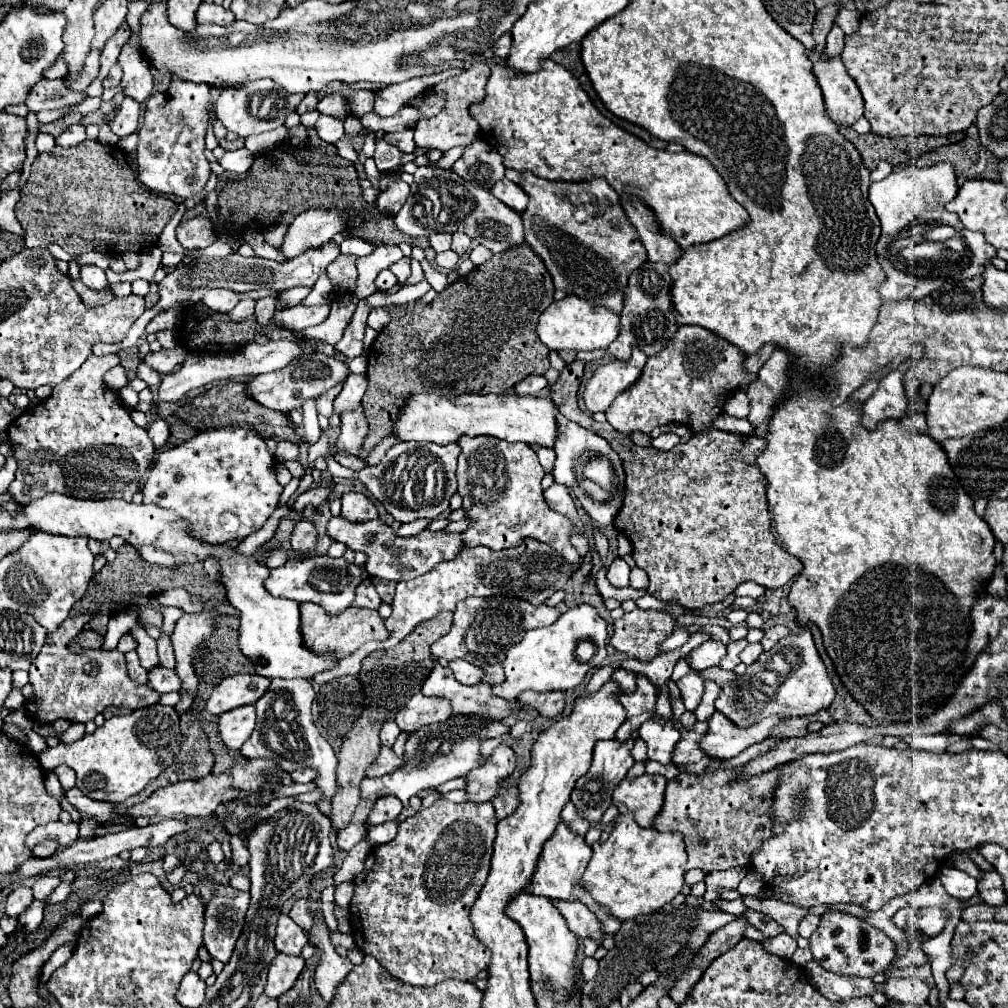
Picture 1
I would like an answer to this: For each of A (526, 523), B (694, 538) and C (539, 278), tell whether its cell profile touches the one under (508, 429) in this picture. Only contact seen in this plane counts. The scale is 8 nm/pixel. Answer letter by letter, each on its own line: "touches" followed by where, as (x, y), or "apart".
A: touches (494, 437)
B: touches (555, 405)
C: touches (440, 396)

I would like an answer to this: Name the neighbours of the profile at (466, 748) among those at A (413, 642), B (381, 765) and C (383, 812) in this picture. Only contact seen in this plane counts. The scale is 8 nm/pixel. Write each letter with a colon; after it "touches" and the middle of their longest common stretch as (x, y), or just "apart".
A: touches (360, 787)
B: touches (390, 771)
C: touches (394, 796)

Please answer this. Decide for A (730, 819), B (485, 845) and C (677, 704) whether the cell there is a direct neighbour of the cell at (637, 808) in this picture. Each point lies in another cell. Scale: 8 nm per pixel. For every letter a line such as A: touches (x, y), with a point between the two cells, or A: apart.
A: touches (663, 804)
B: apart
C: apart

